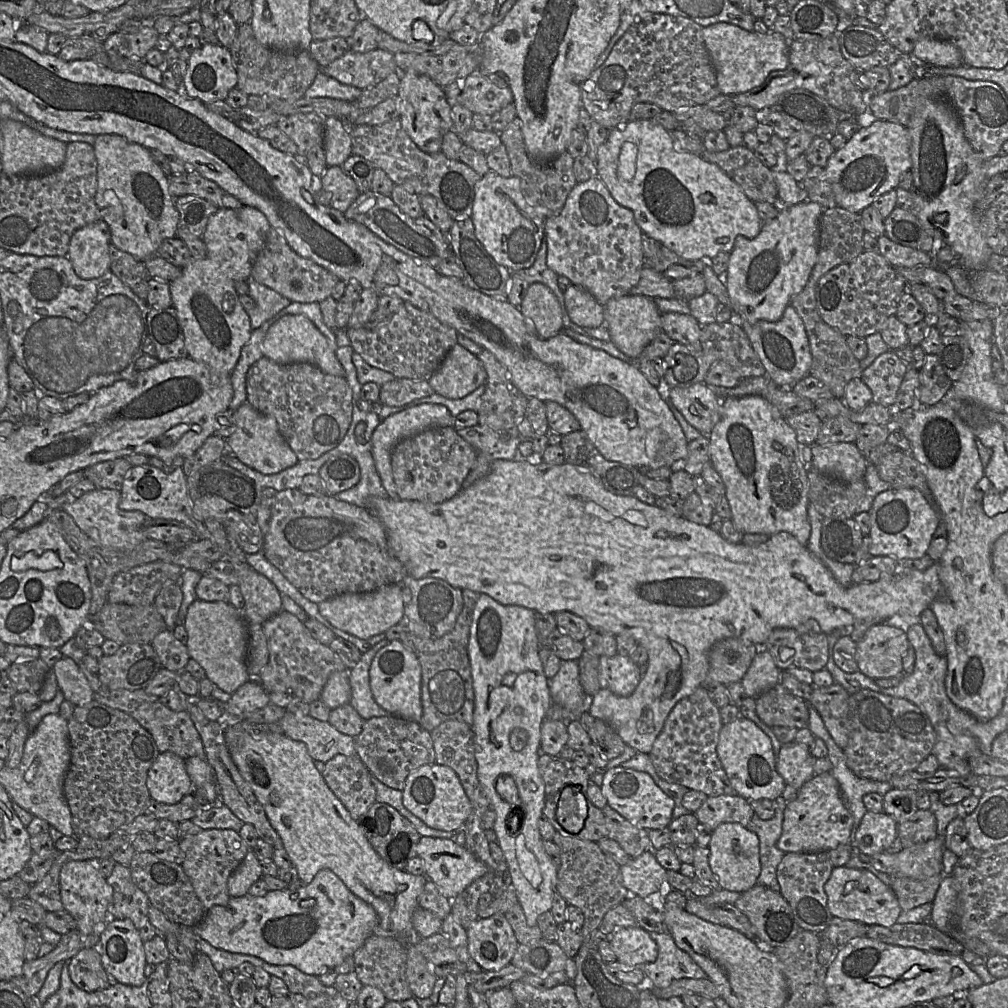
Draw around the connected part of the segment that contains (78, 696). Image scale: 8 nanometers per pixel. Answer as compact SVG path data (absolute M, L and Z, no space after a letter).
M63 656L52 669L65 700L77 707L84 706L93 700L93 691L89 682L74 660Z

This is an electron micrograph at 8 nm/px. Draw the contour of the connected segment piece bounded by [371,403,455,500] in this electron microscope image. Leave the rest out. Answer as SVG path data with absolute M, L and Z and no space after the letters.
M420 404L384 419L375 429L371 440L371 453L380 476L381 483L388 493L389 498L400 500L396 491L393 478L391 455L394 447L403 439L411 437L419 432L435 427L454 427L455 418L448 408L440 404Z

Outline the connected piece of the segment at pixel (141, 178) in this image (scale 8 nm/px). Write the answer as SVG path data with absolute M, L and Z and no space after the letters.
M98 135L93 144L97 161L95 202L110 229L111 243L144 262L157 255L161 243L177 235L179 213L169 193L168 177L151 157L151 152L119 135Z

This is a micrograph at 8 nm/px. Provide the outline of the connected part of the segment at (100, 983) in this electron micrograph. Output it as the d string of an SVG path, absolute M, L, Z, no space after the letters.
M97 948L81 950L68 961L68 969L73 983L86 992L103 990L117 982L104 969Z

